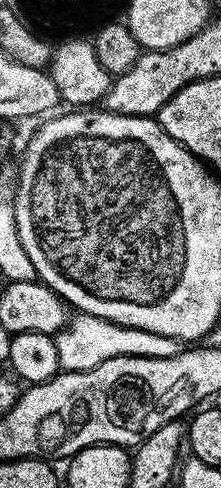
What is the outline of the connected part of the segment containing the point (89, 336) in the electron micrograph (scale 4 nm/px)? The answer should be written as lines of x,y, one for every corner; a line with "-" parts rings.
75,312
54,337
60,366
65,372
88,371
113,357
171,357
180,351
180,342
168,335
156,335
143,329
129,329
100,319
96,315

